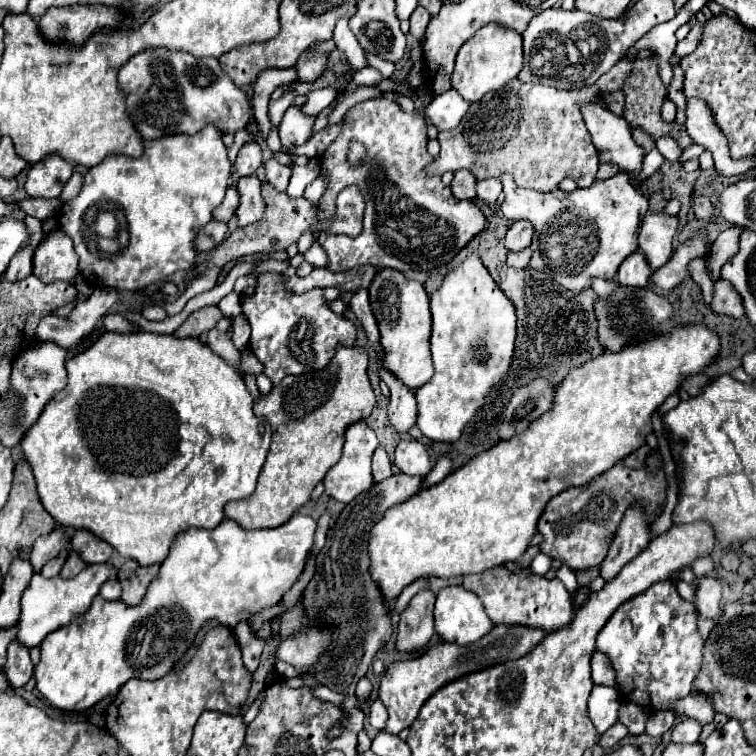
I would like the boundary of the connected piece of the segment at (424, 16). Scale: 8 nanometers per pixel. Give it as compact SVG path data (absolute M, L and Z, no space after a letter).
M418 6L410 16L410 34L416 38L424 38L428 22L430 22L430 14L422 6Z

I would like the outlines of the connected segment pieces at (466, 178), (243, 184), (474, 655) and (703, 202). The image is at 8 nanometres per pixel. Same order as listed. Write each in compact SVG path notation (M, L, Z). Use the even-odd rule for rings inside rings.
M458 170L454 174L454 180L450 186L452 186L452 194L456 198L466 198L466 200L476 198L476 178L468 170Z
M256 176L240 178L238 180L238 192L240 192L240 206L236 210L238 216L238 226L248 226L252 222L258 222L264 214L264 202L260 194L262 182Z
M502 624L502 626L494 626L494 630L488 636L484 636L482 640L478 640L476 644L454 646L450 642L440 642L440 644L430 646L422 656L418 656L414 660L390 664L382 676L382 684L380 684L380 692L378 692L378 698L388 708L388 714L390 714L386 730L390 734L400 734L404 728L410 728L410 724L416 720L422 704L436 690L440 690L442 686L450 684L466 674L472 674L474 670L486 670L490 666L506 662L506 660L522 658L544 636L546 636L546 632L542 632L540 628Z
M694 196L694 214L698 220L706 220L706 222L714 222L714 206L706 196Z

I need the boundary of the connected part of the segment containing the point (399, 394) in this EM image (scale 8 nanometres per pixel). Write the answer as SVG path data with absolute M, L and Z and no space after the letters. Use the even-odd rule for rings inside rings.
M380 370L380 378L390 386L392 398L388 404L388 418L390 424L396 432L404 434L408 432L412 426L416 426L416 418L418 418L418 408L416 408L416 398L414 394L388 370Z

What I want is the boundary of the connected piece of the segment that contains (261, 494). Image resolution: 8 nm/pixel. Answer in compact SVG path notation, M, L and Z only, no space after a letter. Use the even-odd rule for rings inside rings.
M338 346L330 366L318 374L286 376L268 394L258 394L254 412L272 426L272 446L266 456L258 486L250 498L230 502L224 514L242 528L276 528L298 512L310 500L310 494L326 472L338 462L344 444L344 432L354 422L370 416L376 394L368 380L368 352L358 346Z

